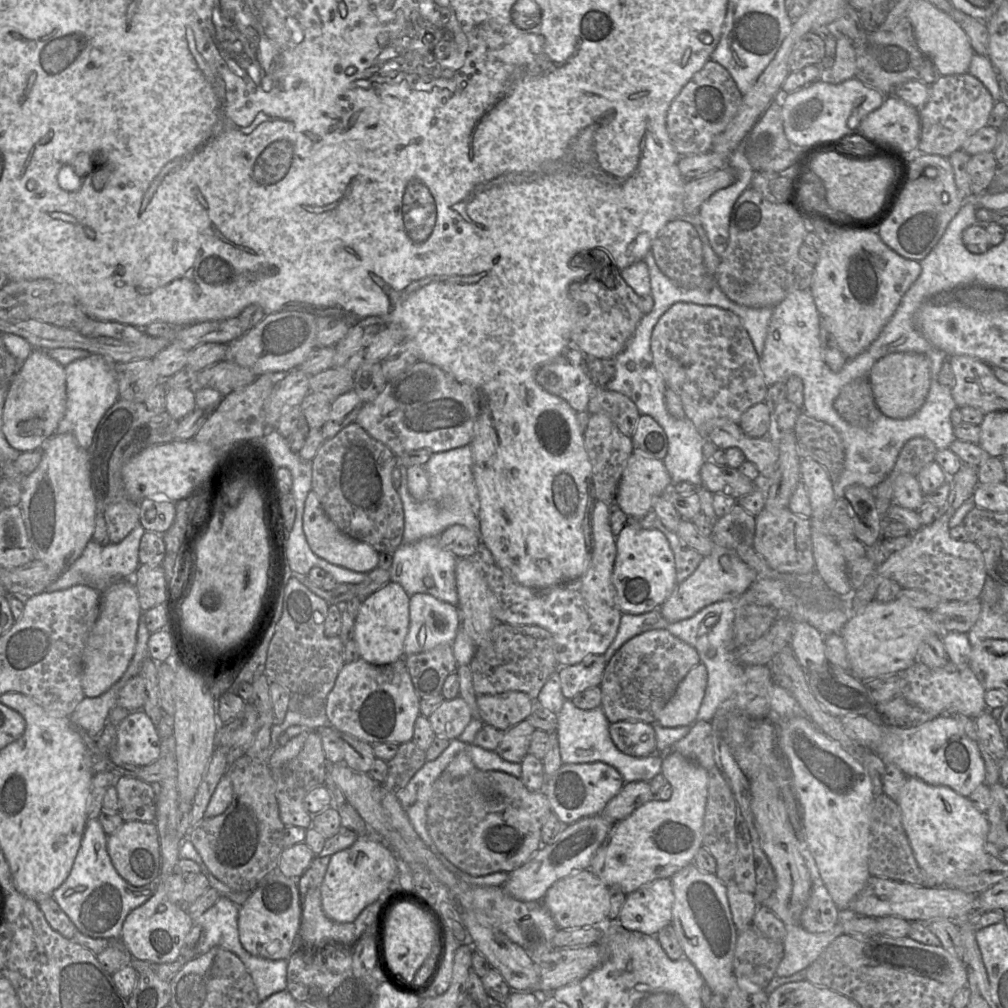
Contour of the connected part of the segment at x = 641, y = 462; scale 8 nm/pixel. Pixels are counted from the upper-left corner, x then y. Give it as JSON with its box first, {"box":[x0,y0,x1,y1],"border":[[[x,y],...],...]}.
{"box":[614,450,672,519],"border":[[[633,450],[622,473],[614,502],[627,517],[640,519],[652,510],[656,499],[671,487],[672,480],[662,460]]]}

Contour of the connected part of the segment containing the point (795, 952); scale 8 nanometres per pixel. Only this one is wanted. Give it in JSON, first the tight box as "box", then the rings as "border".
{"box":[775,923,841,977],"border":[[[839,923],[825,933],[810,933],[801,925],[786,926],[786,936],[782,941],[784,956],[775,976],[789,977],[806,970],[841,933]]]}

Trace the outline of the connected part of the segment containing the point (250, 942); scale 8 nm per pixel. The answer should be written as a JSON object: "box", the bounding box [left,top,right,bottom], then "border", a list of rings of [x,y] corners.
{"box":[238,869,299,959],"border":[[[274,869],[255,887],[239,907],[238,932],[243,947],[252,955],[270,959],[288,959],[294,952],[293,940],[298,925],[299,905],[296,879]]]}

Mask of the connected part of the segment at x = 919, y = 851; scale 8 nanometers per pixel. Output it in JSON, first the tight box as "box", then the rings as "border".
{"box":[896,777,989,886],"border":[[[907,777],[896,800],[901,814],[901,824],[907,836],[913,856],[919,868],[934,881],[936,886],[945,886],[946,881],[963,873],[986,850],[989,823],[986,815],[973,807],[967,797],[942,785],[930,785],[916,777]]]}

